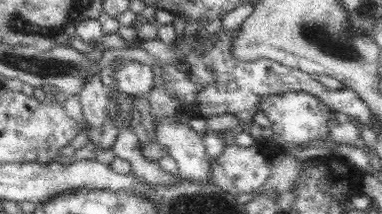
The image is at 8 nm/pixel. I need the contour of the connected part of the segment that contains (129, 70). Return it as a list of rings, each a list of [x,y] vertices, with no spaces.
[[[131,60],[118,71],[117,87],[125,94],[145,95],[149,94],[155,85],[155,74],[151,66]]]

